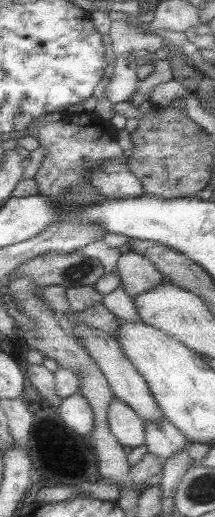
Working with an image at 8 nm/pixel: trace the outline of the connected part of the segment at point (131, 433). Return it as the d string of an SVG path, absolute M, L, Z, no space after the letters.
M117 398L109 403L108 423L111 434L123 446L134 449L144 444L144 420L128 404Z

